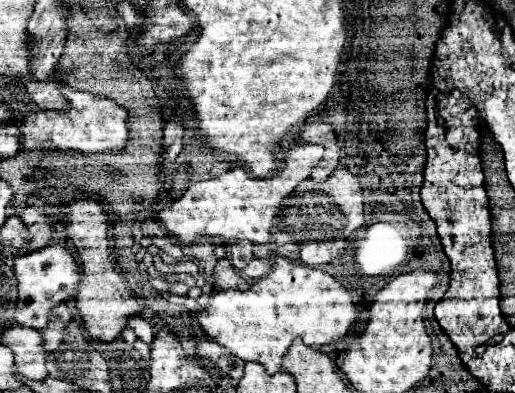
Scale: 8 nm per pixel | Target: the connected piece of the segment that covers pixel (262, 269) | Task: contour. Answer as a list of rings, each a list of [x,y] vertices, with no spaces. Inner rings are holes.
[[[252,260],[244,268],[244,274],[248,278],[262,278],[262,276],[266,276],[270,272],[270,268],[272,268],[272,262],[270,260]]]

